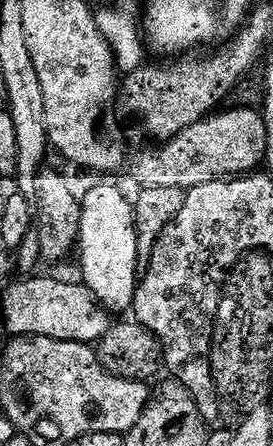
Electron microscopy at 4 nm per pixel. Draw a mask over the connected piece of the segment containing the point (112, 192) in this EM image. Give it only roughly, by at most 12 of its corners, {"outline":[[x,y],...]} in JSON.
{"outline":[[117,186],[80,199],[80,281],[110,312],[133,305],[133,202]]}

